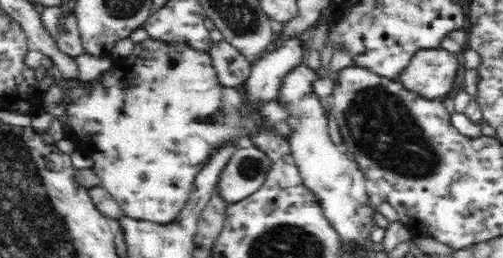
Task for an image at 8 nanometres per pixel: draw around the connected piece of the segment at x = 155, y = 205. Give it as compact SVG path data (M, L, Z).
M148 39L142 43L135 44L135 47L132 51L132 54L126 56L126 57L115 57L112 59L112 67L108 69L104 75L101 77L100 82L91 82L88 83L88 85L84 85L84 87L80 87L77 84L77 81L74 81L74 83L70 83L70 85L67 85L67 83L64 82L64 90L66 90L66 98L67 102L66 106L68 106L68 114L70 114L70 122L72 122L72 128L75 129L73 141L75 141L76 148L78 151L82 152L82 155L88 156L88 158L92 159L94 162L94 168L96 171L96 174L100 177L101 186L106 189L114 199L118 200L118 203L122 206L122 209L124 211L125 216L130 217L132 219L140 219L146 222L153 222L156 224L161 225L167 225L168 223L171 223L174 219L177 219L177 216L180 215L180 213L183 211L183 207L187 204L188 199L190 198L194 181L196 178L196 175L198 174L198 171L202 169L204 166L204 163L208 160L208 157L212 155L212 151L218 147L218 144L221 144L226 138L231 138L232 136L238 136L238 139L242 137L244 139L244 143L247 143L246 137L247 133L250 130L253 130L253 127L255 126L255 123L262 119L266 120L266 122L272 122L272 124L276 124L278 126L278 130L280 130L280 134L284 134L284 136L287 137L289 134L289 129L287 128L287 123L285 123L285 115L284 112L281 110L281 107L277 105L277 100L272 101L272 103L268 103L260 113L254 113L254 115L249 115L249 113L245 113L245 111L239 111L239 105L240 103L240 90L234 90L234 89L228 89L227 87L222 87L218 80L216 79L216 74L211 62L211 57L208 53L198 53L197 51L192 51L189 49L189 47L186 47L184 43L176 43L176 45L166 45L165 43L160 43L159 41L154 41L152 39Z

